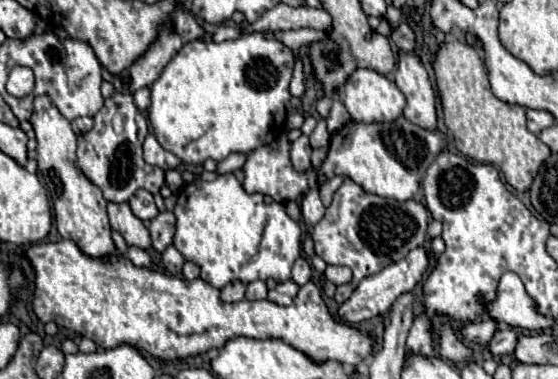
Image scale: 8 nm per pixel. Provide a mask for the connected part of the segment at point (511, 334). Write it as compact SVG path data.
M499 329L489 341L491 355L513 355L517 345L517 333L513 329Z

